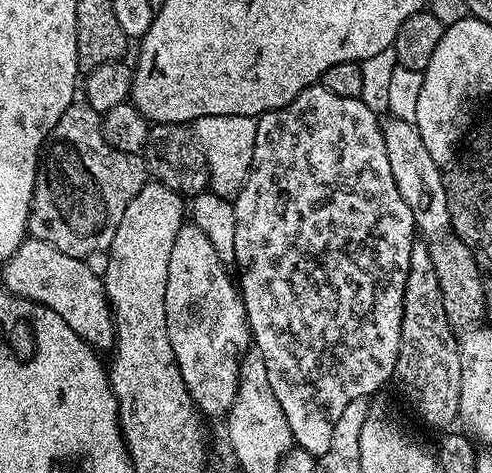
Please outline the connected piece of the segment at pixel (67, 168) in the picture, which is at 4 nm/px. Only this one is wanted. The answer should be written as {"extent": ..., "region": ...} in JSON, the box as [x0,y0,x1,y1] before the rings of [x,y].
{"extent":[27,101,149,260],"region":[[[72,101],[65,113],[61,113],[57,125],[53,125],[53,129],[47,134],[45,146],[41,151],[27,218],[30,238],[45,241],[53,245],[53,249],[61,249],[61,253],[69,253],[69,257],[82,260],[86,260],[89,253],[106,251],[113,241],[113,233],[117,233],[117,225],[121,225],[121,216],[125,214],[129,201],[137,197],[137,193],[148,179],[149,172],[142,154],[130,155],[113,149],[103,136],[100,113],[86,101]]]}

